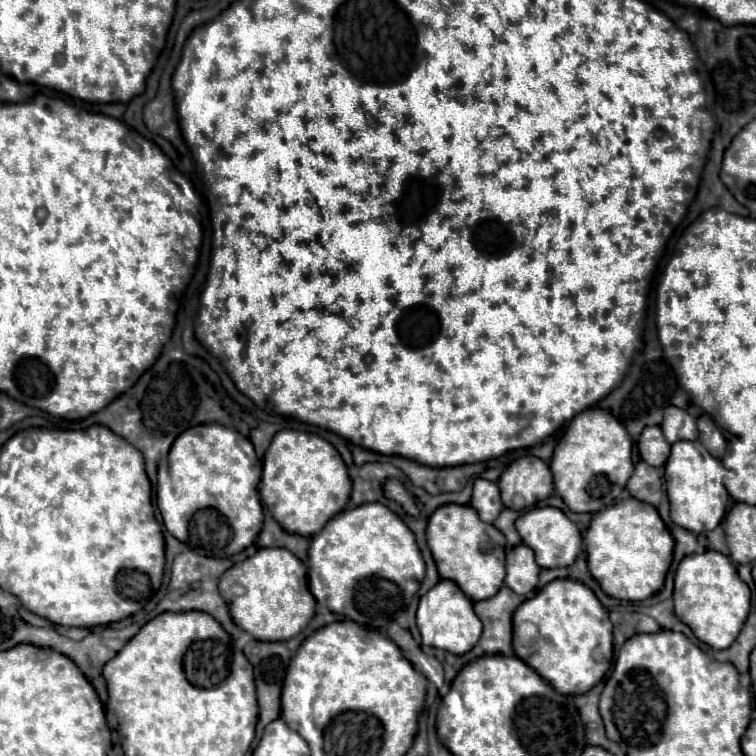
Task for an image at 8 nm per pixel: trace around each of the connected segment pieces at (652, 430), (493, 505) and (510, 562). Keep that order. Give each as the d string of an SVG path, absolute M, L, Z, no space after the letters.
M646 427L638 439L638 451L648 465L662 467L670 455L670 443L664 439L660 427Z
M476 479L470 507L474 507L478 511L482 521L494 523L494 519L502 511L502 499L498 493L498 485L492 481L486 481L486 479Z
M516 545L506 553L506 579L504 585L518 595L530 595L536 589L540 567L534 561L534 553L526 545Z

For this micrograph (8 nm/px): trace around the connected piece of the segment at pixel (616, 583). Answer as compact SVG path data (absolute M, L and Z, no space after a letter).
M630 497L592 515L584 547L590 575L606 595L620 601L642 601L662 589L672 563L674 537L652 505Z

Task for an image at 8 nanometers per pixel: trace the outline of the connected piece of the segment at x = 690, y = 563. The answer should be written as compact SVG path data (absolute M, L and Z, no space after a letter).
M718 551L702 555L688 555L680 561L674 579L674 607L676 615L694 631L694 635L712 649L728 649L738 637L748 611L750 589L738 577L730 557Z

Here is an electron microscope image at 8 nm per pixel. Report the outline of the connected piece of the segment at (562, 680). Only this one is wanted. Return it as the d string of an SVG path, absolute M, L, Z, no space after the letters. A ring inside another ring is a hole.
M554 579L516 609L512 645L516 655L554 689L566 695L580 695L590 691L612 667L613 625L608 619L608 611L604 611L592 589L588 589L580 581ZM526 621L538 627L538 641L528 647L522 645L518 633L518 627Z

